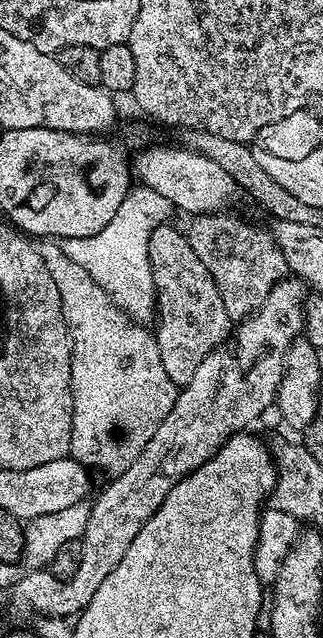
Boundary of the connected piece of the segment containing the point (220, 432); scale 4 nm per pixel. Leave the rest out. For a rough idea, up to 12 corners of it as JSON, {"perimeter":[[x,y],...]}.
{"perimeter":[[285,277],[91,504],[78,573],[16,599],[75,617],[170,489],[276,402],[304,329]]}

